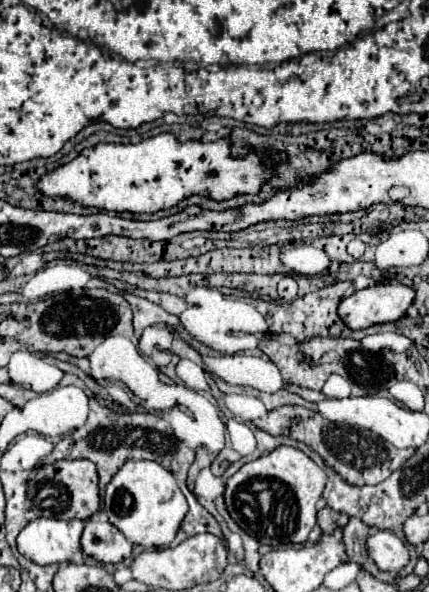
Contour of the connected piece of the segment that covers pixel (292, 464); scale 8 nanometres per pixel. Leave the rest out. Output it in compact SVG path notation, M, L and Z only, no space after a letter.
M280 445L258 459L244 463L226 483L224 503L230 517L248 535L264 545L280 547L304 543L316 525L316 503L326 485L324 471L302 451Z

